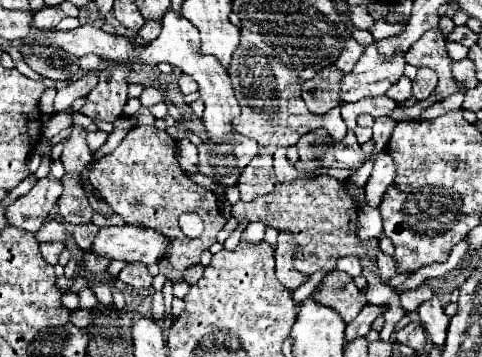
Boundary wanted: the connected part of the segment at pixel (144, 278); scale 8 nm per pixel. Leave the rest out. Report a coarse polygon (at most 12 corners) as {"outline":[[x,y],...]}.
{"outline":[[127,264],[121,282],[135,288],[149,288],[153,276],[147,264]]}

